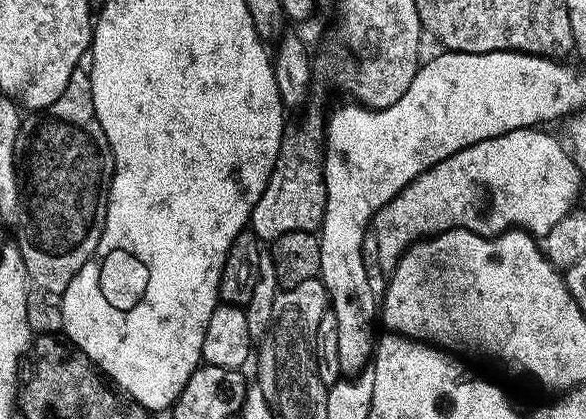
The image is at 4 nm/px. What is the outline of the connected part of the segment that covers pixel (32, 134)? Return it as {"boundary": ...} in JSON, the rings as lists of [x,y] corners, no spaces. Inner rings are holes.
{"boundary":[[[76,69],[61,97],[57,97],[57,101],[53,101],[53,105],[49,105],[38,118],[22,120],[17,164],[21,176],[17,242],[27,270],[27,320],[35,335],[53,335],[63,331],[63,298],[65,289],[69,289],[69,281],[73,281],[81,265],[93,257],[97,241],[101,241],[107,216],[107,194],[115,172],[111,146],[93,109],[93,85],[86,70]]]}

